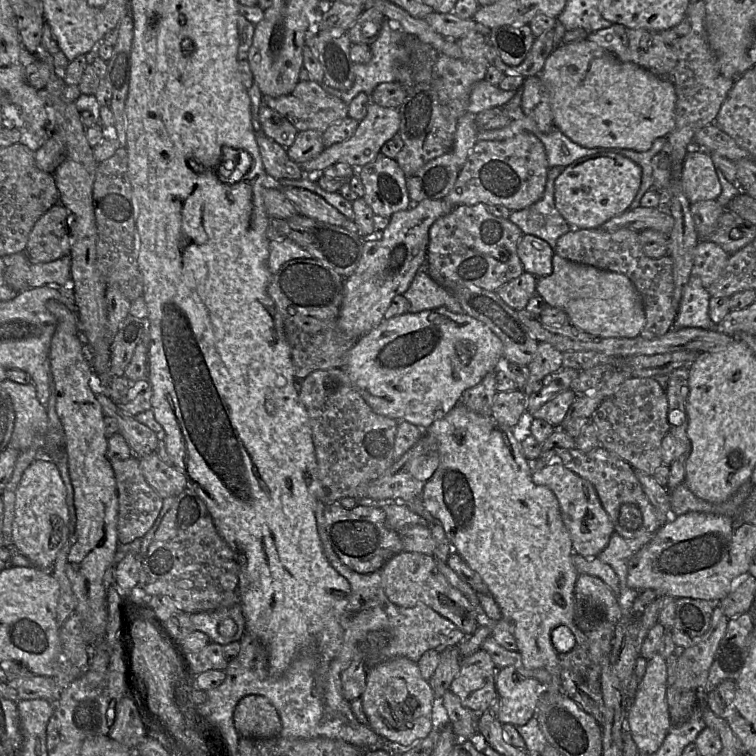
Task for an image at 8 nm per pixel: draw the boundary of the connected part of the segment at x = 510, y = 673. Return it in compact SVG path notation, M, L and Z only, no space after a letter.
M508 666L497 670L495 687L501 724L523 726L537 715L542 685L536 679L524 678Z

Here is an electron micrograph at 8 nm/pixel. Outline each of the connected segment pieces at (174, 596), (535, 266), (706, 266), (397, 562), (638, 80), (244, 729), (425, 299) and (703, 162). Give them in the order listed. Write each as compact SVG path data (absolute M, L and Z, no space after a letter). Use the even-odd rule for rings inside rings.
M189 488L175 497L141 563L140 586L148 595L171 598L185 613L220 607L222 600L237 590L239 566L219 535L204 501Z
M524 234L518 242L517 254L525 272L537 278L549 276L552 273L554 250L545 240Z
M700 240L694 250L692 275L700 278L708 289L724 268L729 254L710 240Z
M401 551L381 568L382 588L395 605L413 608L425 604L444 618L453 622L465 636L472 635L479 627L478 614L465 596L454 588L439 571L434 556L419 552Z
M587 38L557 45L546 60L544 68L539 76L550 101L555 127L560 129L572 141L583 147L623 148L635 150L637 152L644 152L651 148L653 142L657 138L666 137L675 127L676 92L672 80L667 77L655 75L654 73L640 67L635 63L622 62Z
M247 695L240 699L234 709L233 721L243 738L274 738L281 731L277 710L262 695Z
M425 265L418 269L411 285L403 293L403 296L409 302L410 313L439 307L445 307L456 314L465 313L458 300L429 276Z
M700 148L689 150L681 173L681 188L690 204L717 200L721 184L709 152Z

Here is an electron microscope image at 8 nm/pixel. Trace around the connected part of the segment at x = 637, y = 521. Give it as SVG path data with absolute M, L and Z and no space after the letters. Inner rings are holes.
M599 446L590 452L581 452L575 448L543 450L536 460L530 462L533 471L550 464L561 464L590 482L596 490L603 509L613 523L615 533L622 537L632 539L645 533L655 534L660 528L655 509L648 500L636 476L635 469L607 449Z

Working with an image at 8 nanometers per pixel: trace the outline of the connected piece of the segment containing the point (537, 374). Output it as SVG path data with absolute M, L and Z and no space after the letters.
M538 342L533 360L528 364L529 378L523 393L539 392L546 376L562 369L562 352L546 342Z

